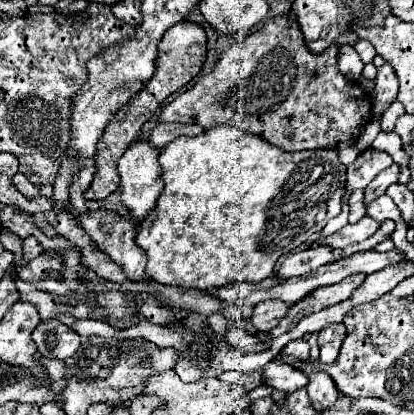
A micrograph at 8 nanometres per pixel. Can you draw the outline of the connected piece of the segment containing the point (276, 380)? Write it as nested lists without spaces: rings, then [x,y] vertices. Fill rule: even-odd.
[[[273,359],[269,365],[265,365],[261,377],[265,385],[283,393],[291,393],[307,385],[307,375],[299,369],[293,369],[291,365],[283,365],[281,359]]]

